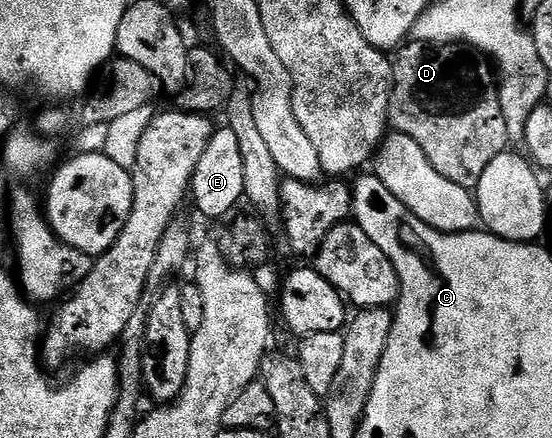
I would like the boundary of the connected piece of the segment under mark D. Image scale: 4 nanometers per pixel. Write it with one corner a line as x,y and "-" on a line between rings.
415,40
400,46
393,61
393,90
389,96
389,125
396,132
409,135
419,143
431,167
467,190
476,190
487,163
500,153
506,152
510,144
507,135
507,123
503,123
503,111
499,107
497,81
485,73
473,62
472,52
464,53
457,43
448,45
424,45

